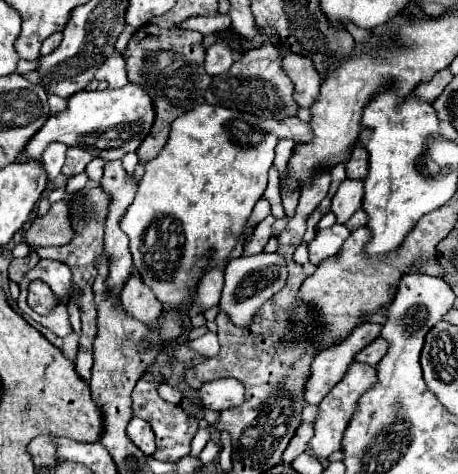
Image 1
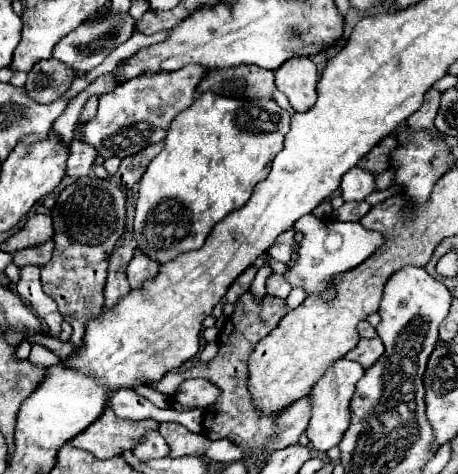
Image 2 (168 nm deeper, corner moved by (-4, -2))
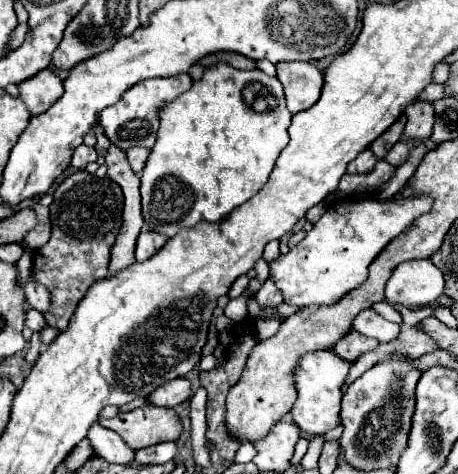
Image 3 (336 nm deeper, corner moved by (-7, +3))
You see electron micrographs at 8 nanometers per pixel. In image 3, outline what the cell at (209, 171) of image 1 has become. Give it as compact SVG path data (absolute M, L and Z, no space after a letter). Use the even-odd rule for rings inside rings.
M216 63L206 69L200 81L194 81L188 91L160 109L156 145L140 175L144 229L158 231L170 239L180 229L194 227L200 221L214 223L224 219L232 209L256 195L288 143L290 117L282 83L276 77L260 69L240 71L226 63Z

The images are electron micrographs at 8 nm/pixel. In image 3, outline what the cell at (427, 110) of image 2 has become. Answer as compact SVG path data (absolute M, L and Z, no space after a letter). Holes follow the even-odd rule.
M422 101L410 103L404 109L404 113L408 117L408 123L404 127L404 135L400 137L400 141L408 143L408 141L428 139L430 133L432 133L432 125L434 125L432 103L422 103Z

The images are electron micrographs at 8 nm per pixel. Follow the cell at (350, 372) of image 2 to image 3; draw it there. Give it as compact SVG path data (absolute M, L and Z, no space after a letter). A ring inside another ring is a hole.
M312 351L300 357L300 363L294 369L296 383L296 403L290 409L292 421L300 427L300 431L308 437L326 433L338 423L340 401L342 401L342 383L350 371L350 363L340 359L334 351Z

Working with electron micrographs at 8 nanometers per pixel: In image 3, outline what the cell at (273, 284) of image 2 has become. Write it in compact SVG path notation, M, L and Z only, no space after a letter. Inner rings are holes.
M270 279L260 287L258 297L260 297L264 303L272 305L272 307L276 307L276 305L280 305L280 303L282 303L282 295L280 295L280 291L276 289L274 281L270 281Z

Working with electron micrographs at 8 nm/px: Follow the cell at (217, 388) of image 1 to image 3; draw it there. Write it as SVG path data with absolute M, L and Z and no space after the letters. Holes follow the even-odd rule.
M180 377L180 379L172 379L172 383L166 383L164 387L158 387L148 397L148 405L152 405L152 407L176 407L176 405L188 401L190 395L192 395L190 381Z

